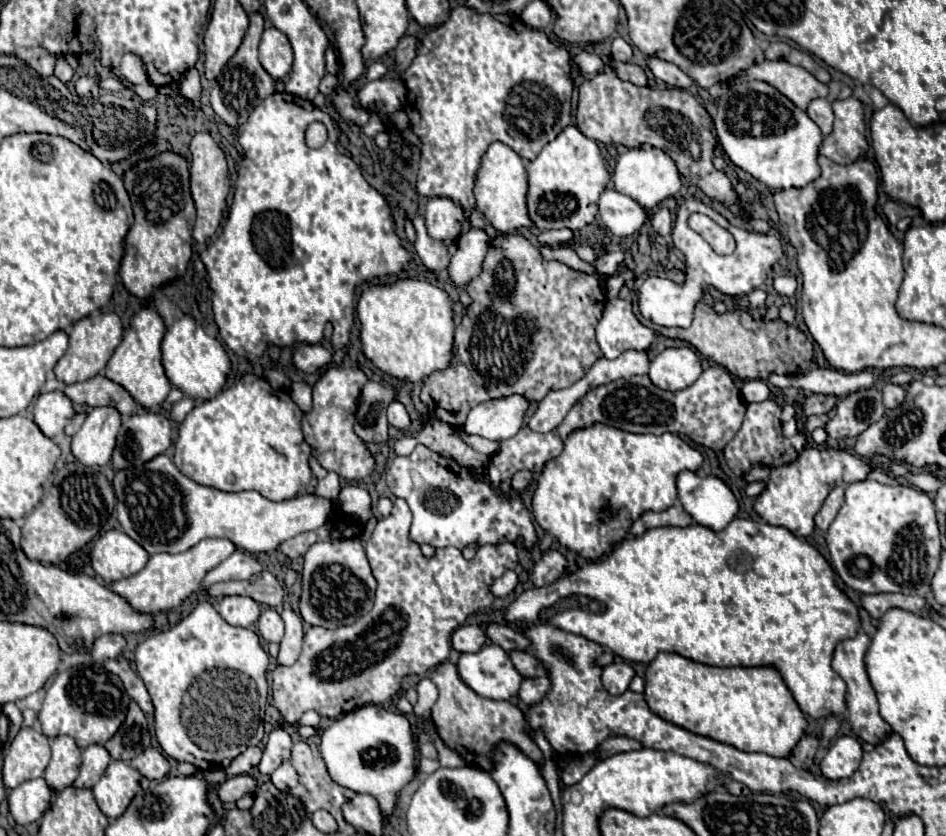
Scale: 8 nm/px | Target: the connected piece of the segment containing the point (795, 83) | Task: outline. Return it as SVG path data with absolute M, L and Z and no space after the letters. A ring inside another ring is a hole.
M764 60L762 64L756 64L748 68L746 72L740 72L736 76L738 80L764 80L776 90L780 90L786 98L790 98L798 108L806 110L810 100L814 98L826 98L828 86L818 82L808 70L788 64L786 60L770 62Z

